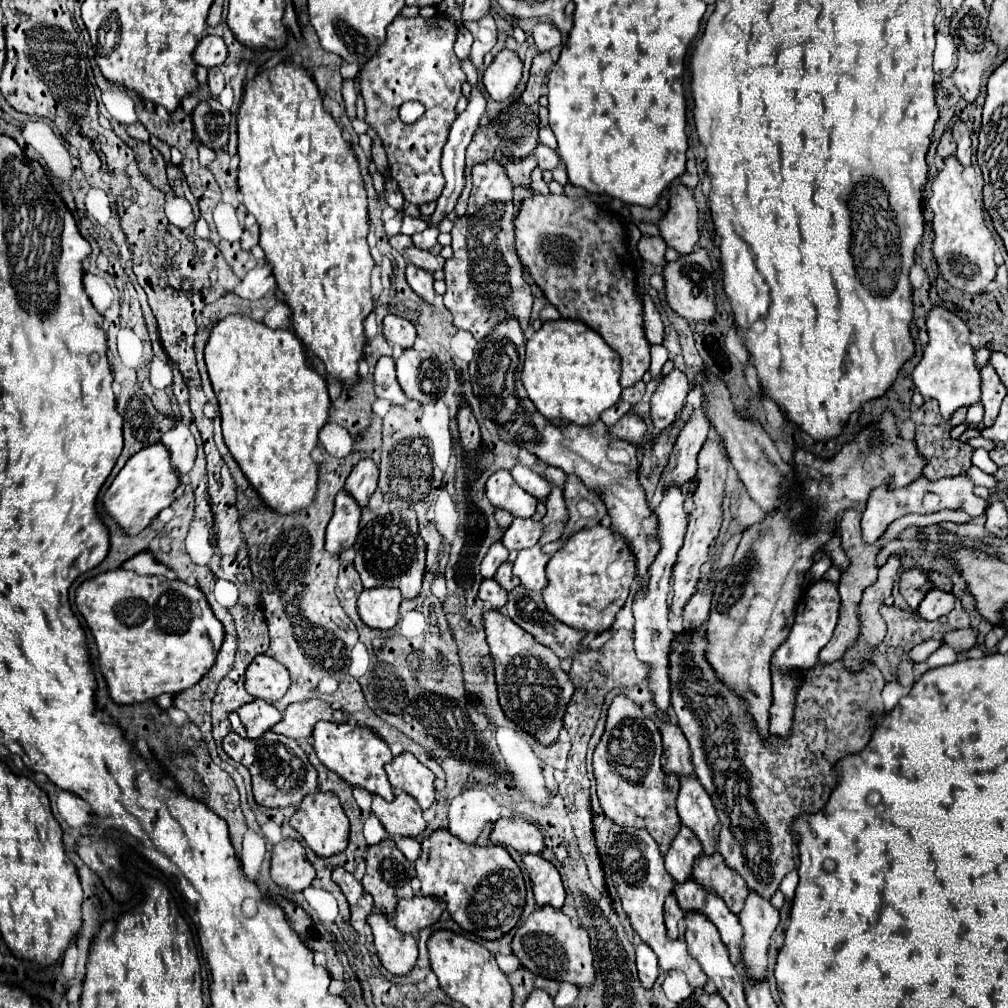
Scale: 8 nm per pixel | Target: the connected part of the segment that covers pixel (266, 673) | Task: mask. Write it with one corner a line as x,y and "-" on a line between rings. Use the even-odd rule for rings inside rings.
261,654
257,656
247,672
245,672
245,690
253,698
261,698
265,702
277,702
285,696
291,684
287,668
279,664
275,658

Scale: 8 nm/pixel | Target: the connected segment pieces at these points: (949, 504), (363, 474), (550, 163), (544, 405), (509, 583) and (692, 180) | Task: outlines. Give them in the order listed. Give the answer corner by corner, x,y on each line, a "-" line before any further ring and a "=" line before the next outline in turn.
919,476
913,484
903,486
903,488
889,488
889,484
881,484
877,486
867,500
867,508
863,512
861,518
861,528
863,528
863,540
867,542
875,542
885,530
887,526
895,520
901,518
905,514
931,514
931,512
939,512
939,510
965,510
969,516
981,516
987,510
987,502
983,498
977,498
973,494
973,488
945,488
945,486
935,486
933,482
929,482
925,476
=
363,458
353,472
349,474
347,482
345,482
345,492
361,506
367,508
367,502
371,498
371,494
377,488
377,478
379,478
379,470
377,464
369,458
=
543,144
537,146
537,150
535,150
535,158
537,158
541,170
555,170
557,164
559,164
559,156
557,156
557,152
551,150
551,148
547,148
547,146
543,146
=
571,318
543,322
527,340
521,382
529,400
547,418
563,418
575,424
591,424
601,412
615,406
621,396
619,356
587,324
=
503,564
503,568
499,568
499,574
495,574
495,580
507,590
511,592
513,588
517,588
519,582
513,582
513,572
511,572
511,564
=
689,160
689,162
687,162
687,170
685,170
685,174
683,174
679,180
681,180
687,188
691,188
691,190
697,186
699,180
697,180
697,166
695,166
695,160

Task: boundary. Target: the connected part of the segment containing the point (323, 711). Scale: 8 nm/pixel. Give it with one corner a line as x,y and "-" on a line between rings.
315,698
315,700
305,700
305,702
297,702
297,704
287,706
287,710
283,712
283,720
279,724
275,724
271,730
275,734
283,734
287,738
301,740
301,738
311,736
315,724
319,720
347,722
347,718
341,710
333,710
331,704

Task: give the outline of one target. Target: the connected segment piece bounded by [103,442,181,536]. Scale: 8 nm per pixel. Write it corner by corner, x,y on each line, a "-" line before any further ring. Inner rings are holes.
161,442
151,444
151,448
143,448
143,452
137,452
131,456
131,460
127,460
127,464
105,492
103,506
127,534
139,534
163,508
175,500
175,490
181,484
179,476
175,474
177,472
171,466
171,452

